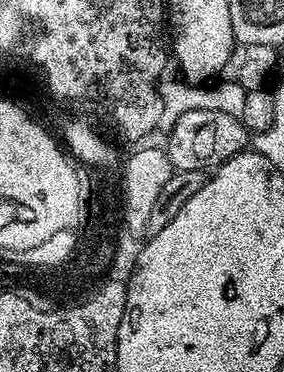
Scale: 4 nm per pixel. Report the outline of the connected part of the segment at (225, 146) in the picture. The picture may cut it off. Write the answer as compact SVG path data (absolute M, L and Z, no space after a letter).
M189 110L179 115L167 137L169 161L177 171L212 170L235 154L246 152L251 145L251 134L243 127L240 116L221 110Z

